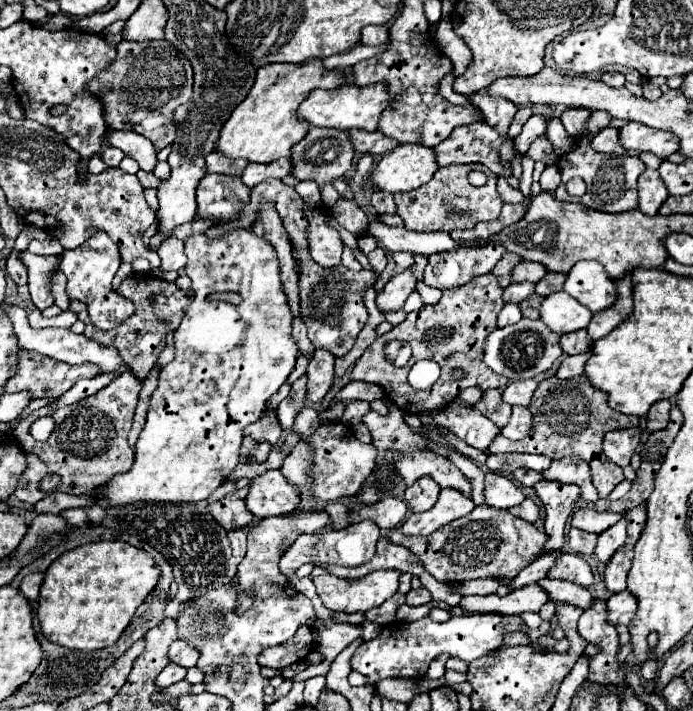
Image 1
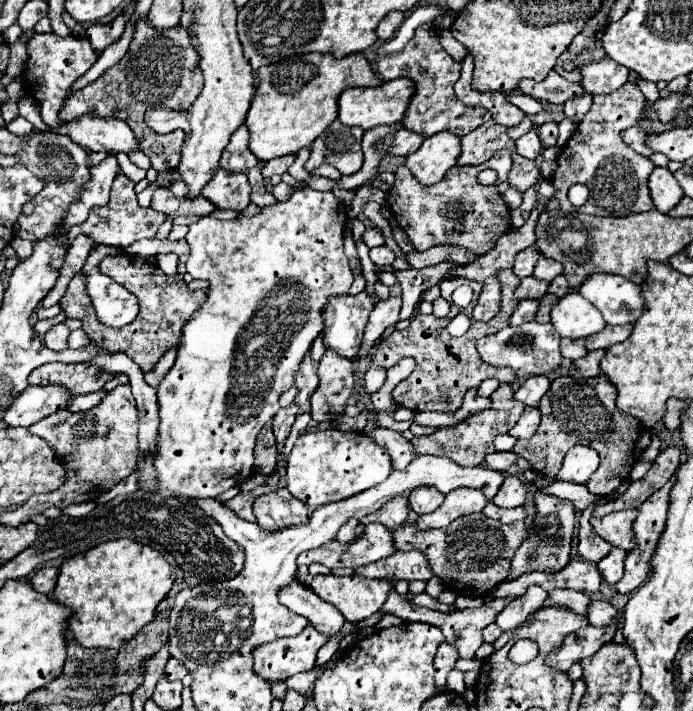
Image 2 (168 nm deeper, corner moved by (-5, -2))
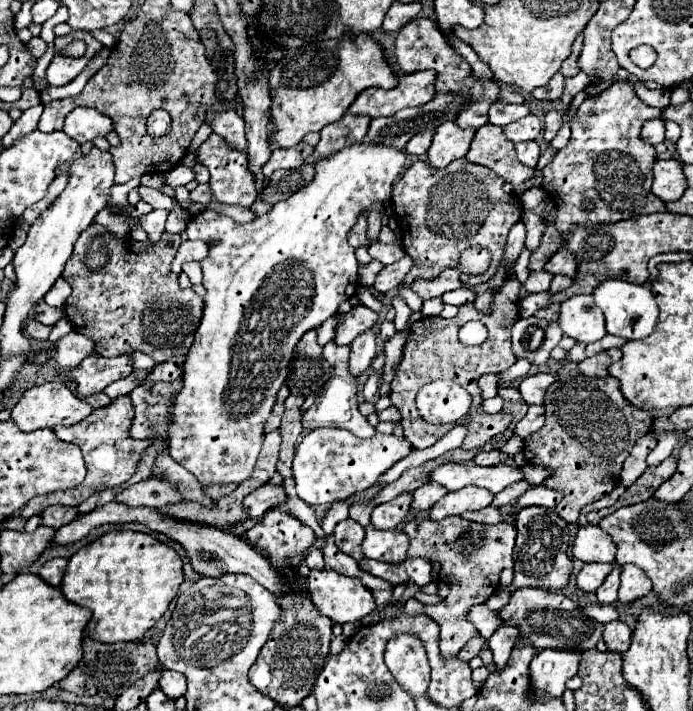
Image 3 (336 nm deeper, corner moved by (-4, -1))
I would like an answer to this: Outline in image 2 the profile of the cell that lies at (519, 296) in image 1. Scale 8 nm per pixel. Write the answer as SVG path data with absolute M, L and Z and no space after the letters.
M526 277L516 287L514 297L518 301L522 301L522 299L540 299L546 293L546 289L548 289L548 283L546 281L536 281L534 277Z

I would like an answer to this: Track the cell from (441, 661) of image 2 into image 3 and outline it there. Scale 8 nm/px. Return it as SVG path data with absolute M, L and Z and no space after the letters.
M459 516L445 518L441 522L415 518L405 524L405 534L411 540L409 558L435 558L441 564L439 572L439 596L441 602L427 606L425 612L441 626L441 652L443 656L455 656L459 650L479 632L467 620L467 612L475 604L487 602L489 596L499 588L499 574L503 568L513 568L513 546L515 546L515 526L501 524L477 524L467 522Z

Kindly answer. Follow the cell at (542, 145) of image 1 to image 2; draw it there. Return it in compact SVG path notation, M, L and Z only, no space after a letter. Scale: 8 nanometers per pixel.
M554 121L540 125L540 127L538 127L538 133L540 133L540 141L542 141L542 147L544 147L544 149L556 145L556 139L558 139L558 125L556 125Z

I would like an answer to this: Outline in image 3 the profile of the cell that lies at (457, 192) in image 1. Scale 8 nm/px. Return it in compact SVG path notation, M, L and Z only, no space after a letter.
M459 158L445 168L433 168L425 160L409 166L395 182L391 198L391 208L403 234L403 248L413 260L413 268L407 272L401 286L409 288L415 280L435 280L445 268L457 268L461 252L471 246L487 248L493 254L493 262L481 276L461 274L461 284L477 286L491 280L503 258L511 226L523 218L521 198L507 194L503 184L505 180L493 170L471 164L467 158Z

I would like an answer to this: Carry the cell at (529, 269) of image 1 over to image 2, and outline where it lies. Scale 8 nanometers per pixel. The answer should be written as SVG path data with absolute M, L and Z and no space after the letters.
M540 257L540 261L538 261L536 267L534 267L532 277L540 279L540 281L552 281L552 279L558 277L560 273L562 273L562 265L560 265L558 261L552 261L552 259Z

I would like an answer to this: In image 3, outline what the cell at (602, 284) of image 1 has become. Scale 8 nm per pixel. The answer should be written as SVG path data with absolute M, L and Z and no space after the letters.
M605 280L603 284L599 284L599 288L595 288L593 298L605 314L607 332L613 336L621 336L625 340L647 338L659 320L659 306L647 286L627 284L623 280Z

